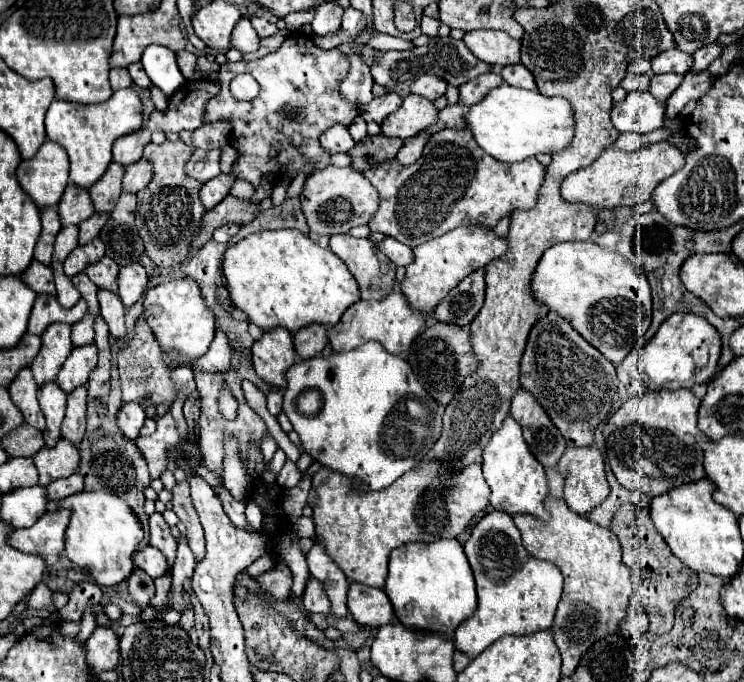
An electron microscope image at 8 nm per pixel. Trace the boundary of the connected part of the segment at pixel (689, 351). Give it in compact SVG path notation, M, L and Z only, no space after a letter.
M672 314L640 352L640 364L654 390L680 390L706 384L716 376L722 338L716 328L696 314Z

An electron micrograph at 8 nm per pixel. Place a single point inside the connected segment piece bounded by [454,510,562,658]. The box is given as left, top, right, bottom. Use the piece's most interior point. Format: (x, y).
(517, 594)

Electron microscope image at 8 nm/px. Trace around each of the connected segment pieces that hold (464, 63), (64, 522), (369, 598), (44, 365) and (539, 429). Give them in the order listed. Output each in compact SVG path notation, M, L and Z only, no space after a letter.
M436 38L428 46L412 48L408 52L380 52L380 50L376 50L374 52L374 64L370 68L372 68L374 82L384 86L386 90L394 90L396 84L402 84L406 80L414 80L426 72L438 74L440 78L444 78L448 84L454 84L454 86L460 86L462 82L474 80L480 74L492 72L492 66L478 60L466 48L466 44L462 40L452 40L452 38Z
M70 510L46 512L34 526L24 530L12 530L8 544L22 550L44 556L60 556L64 552L64 530L70 522Z
M350 582L348 588L348 612L362 626L378 628L392 620L392 604L382 588L364 586L360 582Z
M52 324L42 334L42 350L34 358L30 370L38 386L56 380L62 364L72 352L70 340L70 326L68 324Z
M516 390L510 416L520 422L530 452L544 466L556 466L566 450L566 442L560 430L556 430L554 422L548 418L548 412L540 406L540 402L536 402L536 398L532 398L532 394L528 394L528 390Z

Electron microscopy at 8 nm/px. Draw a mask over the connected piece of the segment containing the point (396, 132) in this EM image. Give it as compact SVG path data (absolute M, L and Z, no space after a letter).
M410 92L404 98L402 106L394 114L390 114L380 128L384 136L406 140L432 126L438 120L438 112L440 110L434 106L434 102L418 98L418 94Z

